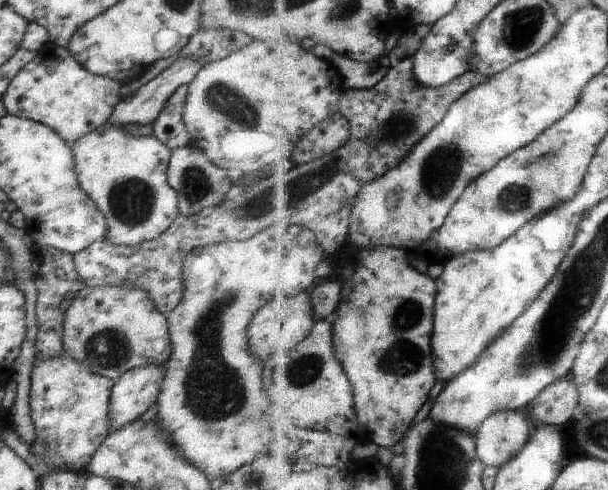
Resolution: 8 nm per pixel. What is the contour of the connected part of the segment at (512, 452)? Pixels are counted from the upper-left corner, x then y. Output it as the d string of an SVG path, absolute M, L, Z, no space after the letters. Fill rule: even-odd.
M516 411L493 415L476 434L481 458L487 467L507 467L530 441L531 426Z

